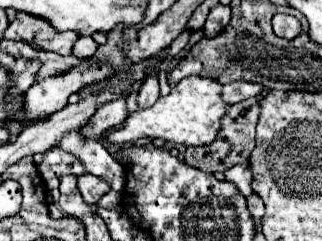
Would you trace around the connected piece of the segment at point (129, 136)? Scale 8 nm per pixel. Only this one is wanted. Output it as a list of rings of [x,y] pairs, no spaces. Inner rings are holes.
[[[186,77],[166,97],[160,97],[152,107],[136,109],[128,115],[128,119],[104,135],[104,141],[124,145],[132,143],[142,137],[150,139],[164,139],[168,143],[176,145],[210,145],[218,133],[220,117],[226,113],[226,103],[220,99],[222,87],[216,81],[210,81],[206,77]]]

